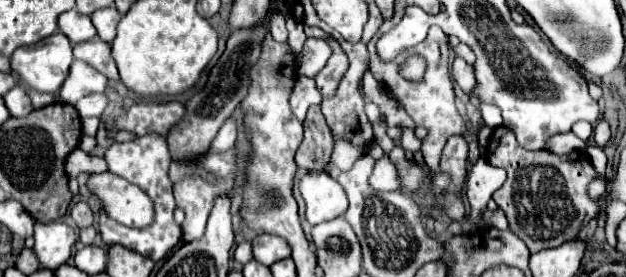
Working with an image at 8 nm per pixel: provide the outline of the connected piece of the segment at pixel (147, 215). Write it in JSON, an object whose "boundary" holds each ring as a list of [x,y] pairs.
{"boundary":[[[107,171],[91,175],[87,187],[101,199],[111,219],[139,229],[153,223],[153,201],[137,185]]]}

